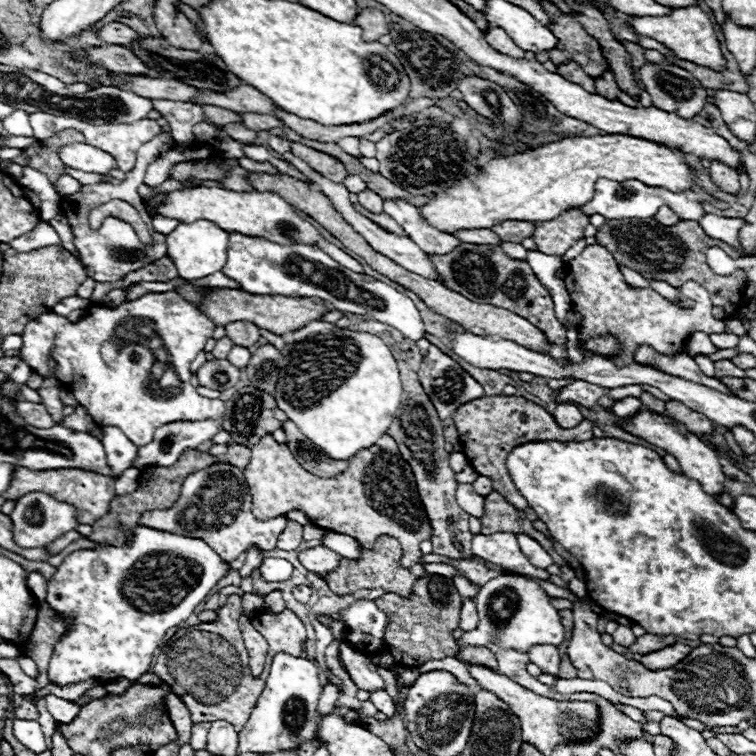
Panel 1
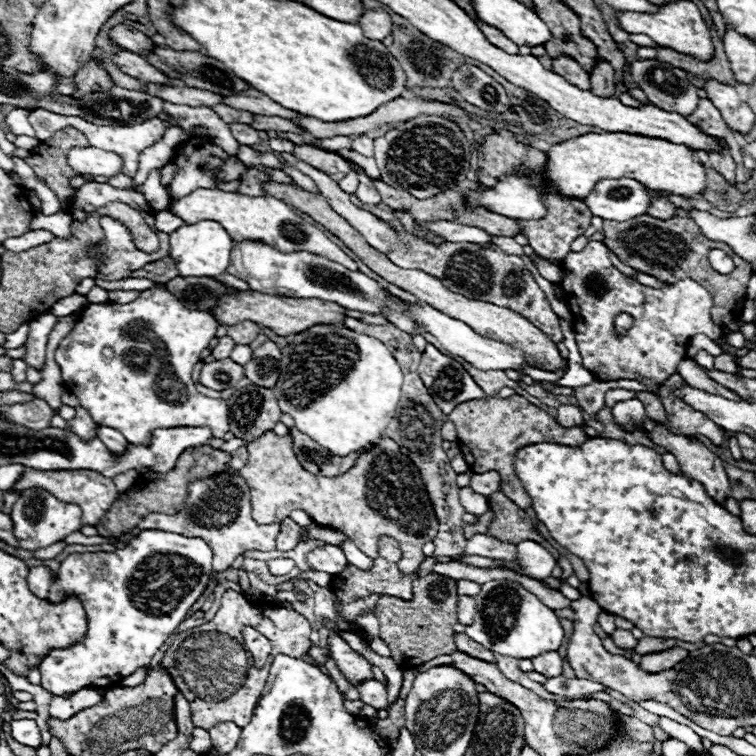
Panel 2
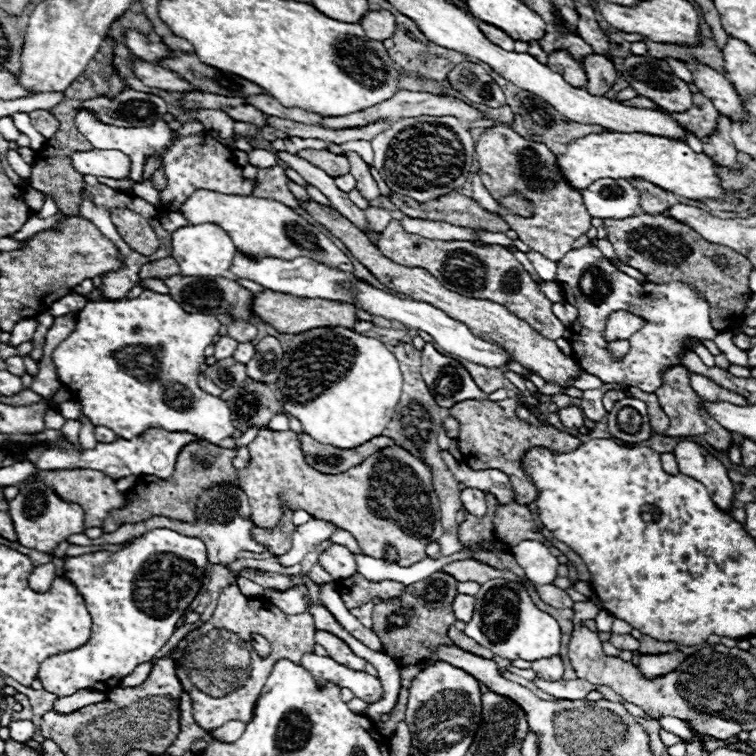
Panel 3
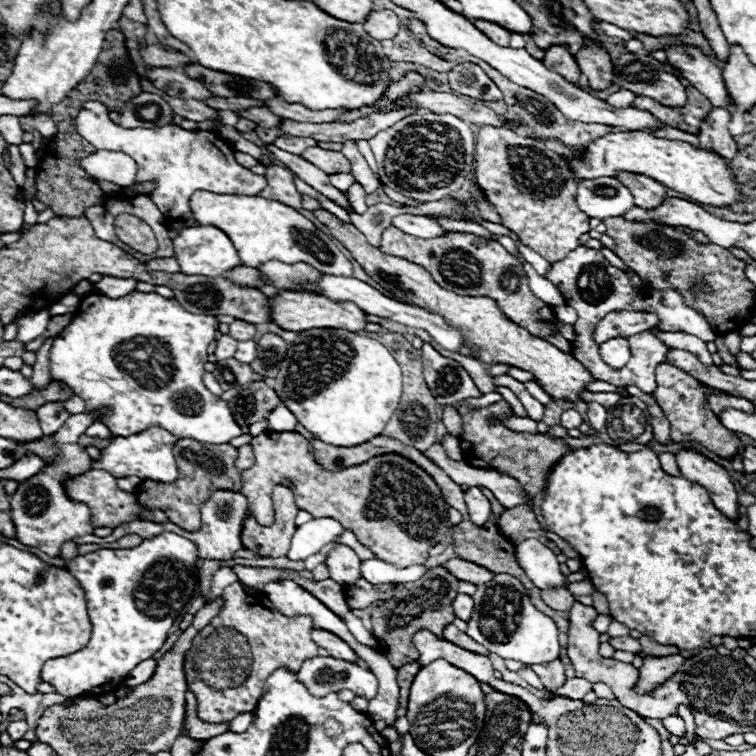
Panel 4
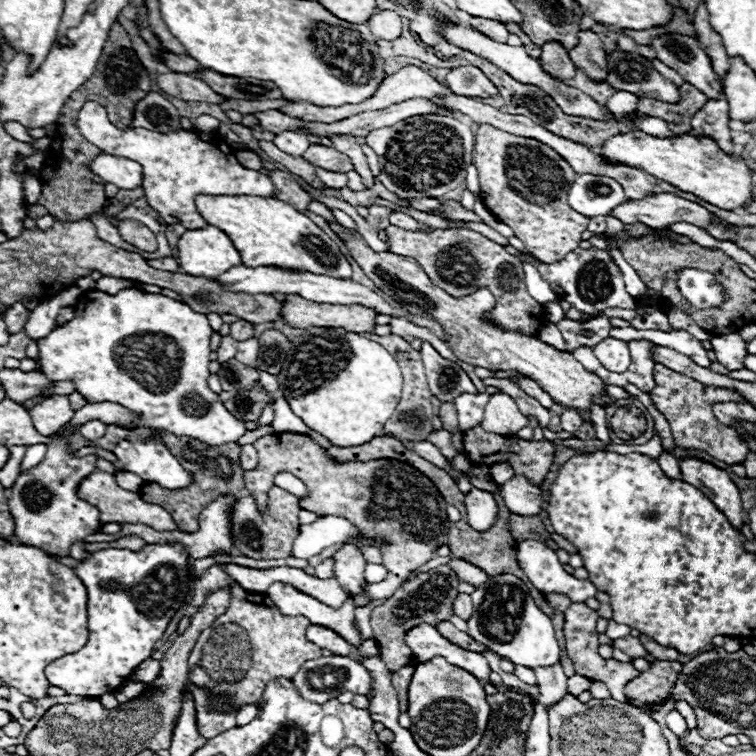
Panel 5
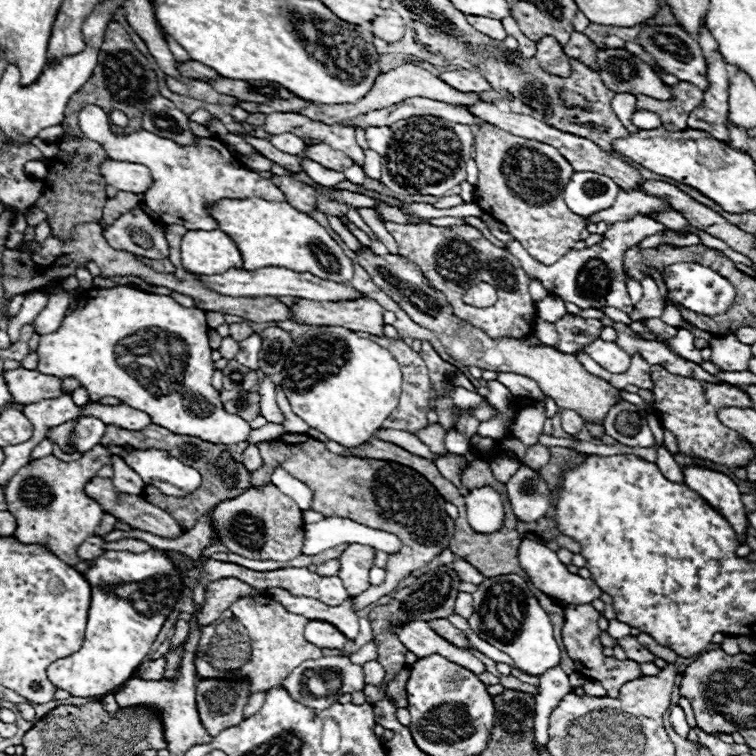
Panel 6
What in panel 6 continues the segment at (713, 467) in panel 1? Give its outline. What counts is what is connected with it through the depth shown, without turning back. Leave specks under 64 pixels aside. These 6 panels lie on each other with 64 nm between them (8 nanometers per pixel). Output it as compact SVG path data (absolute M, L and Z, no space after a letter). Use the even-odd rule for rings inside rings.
M686 466L684 484L694 492L698 492L712 508L716 508L716 512L730 522L734 532L738 532L736 534L738 542L746 544L748 518L746 518L744 504L740 502L742 494L738 492L738 486L728 476L700 466Z

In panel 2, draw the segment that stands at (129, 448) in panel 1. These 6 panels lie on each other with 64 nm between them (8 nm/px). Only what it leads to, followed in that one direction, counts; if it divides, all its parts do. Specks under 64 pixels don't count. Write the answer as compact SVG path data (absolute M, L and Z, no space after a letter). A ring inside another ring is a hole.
M98 426L98 432L96 432L96 436L110 448L110 450L114 450L114 452L120 452L120 450L124 450L126 448L126 438L118 432L118 430L114 430L114 428L108 428L108 426Z

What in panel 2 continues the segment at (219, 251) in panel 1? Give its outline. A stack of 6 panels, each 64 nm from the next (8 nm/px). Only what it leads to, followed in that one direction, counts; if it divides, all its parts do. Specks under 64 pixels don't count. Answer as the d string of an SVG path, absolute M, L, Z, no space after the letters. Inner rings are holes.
M198 222L198 224L184 224L170 234L170 256L178 264L180 276L220 276L226 272L230 264L232 252L232 238L218 222Z

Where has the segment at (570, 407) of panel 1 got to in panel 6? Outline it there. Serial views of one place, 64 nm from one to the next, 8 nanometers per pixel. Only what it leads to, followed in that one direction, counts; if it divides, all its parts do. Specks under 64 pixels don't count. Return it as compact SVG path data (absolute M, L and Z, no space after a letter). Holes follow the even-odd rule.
M562 410L560 416L562 416L562 430L564 430L566 434L576 436L576 434L582 430L584 418L582 418L578 412L574 412L574 410Z

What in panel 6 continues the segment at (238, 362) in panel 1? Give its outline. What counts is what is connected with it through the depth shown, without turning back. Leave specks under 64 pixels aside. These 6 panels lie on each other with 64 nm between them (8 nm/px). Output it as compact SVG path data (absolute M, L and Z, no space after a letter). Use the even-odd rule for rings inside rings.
M254 332L250 338L240 342L240 352L238 352L238 356L234 360L240 362L246 368L256 370L258 368L258 352L260 352L260 348L262 348L262 338L260 338L260 334Z

